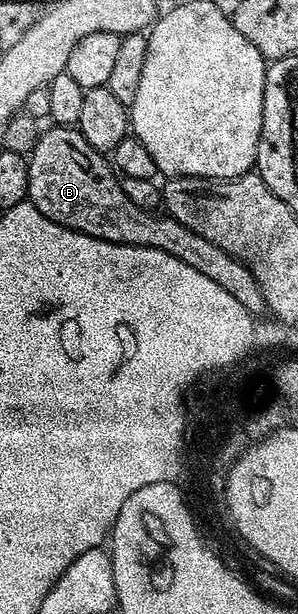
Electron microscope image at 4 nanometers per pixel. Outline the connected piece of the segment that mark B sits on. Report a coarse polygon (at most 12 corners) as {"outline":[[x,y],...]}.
{"outline":[[79,129],[41,133],[27,201],[74,232],[198,268],[253,316],[247,262],[145,213]]}

